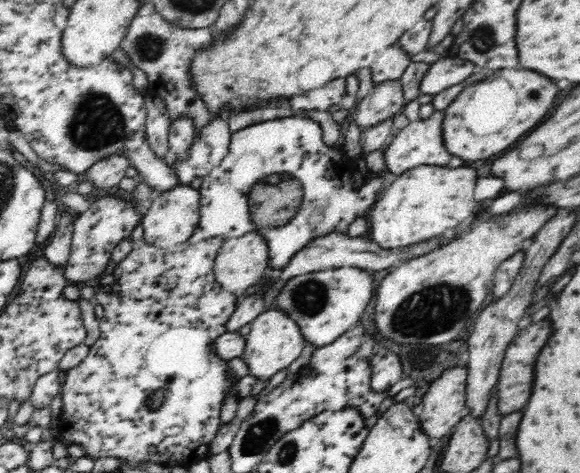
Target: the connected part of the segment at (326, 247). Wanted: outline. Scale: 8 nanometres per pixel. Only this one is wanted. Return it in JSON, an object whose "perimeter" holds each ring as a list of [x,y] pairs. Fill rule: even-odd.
{"perimeter":[[[330,232],[326,236],[314,238],[310,244],[306,244],[298,254],[294,254],[294,258],[288,262],[288,266],[280,269],[279,277],[272,278],[269,283],[278,282],[279,280],[287,281],[294,276],[300,274],[308,274],[309,272],[320,272],[342,267],[360,268],[369,272],[393,269],[402,264],[404,258],[410,258],[412,254],[408,252],[410,248],[402,247],[400,249],[385,249],[376,246],[374,242],[368,242],[364,238],[350,237],[346,232]]]}

